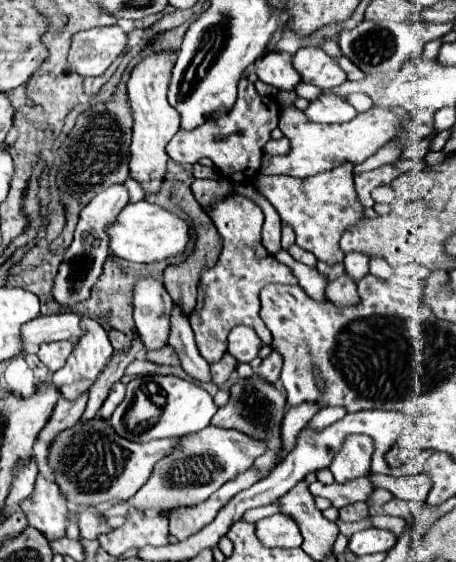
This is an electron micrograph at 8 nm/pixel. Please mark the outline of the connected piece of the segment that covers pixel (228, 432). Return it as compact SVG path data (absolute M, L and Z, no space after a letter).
M205 427L199 433L179 437L179 443L173 453L159 459L151 471L147 483L135 493L135 497L126 502L116 504L101 513L101 517L113 520L113 528L120 527L125 517L134 510L167 511L173 507L191 507L209 499L223 483L247 471L253 461L263 453L263 443L235 431L235 429L219 429Z

